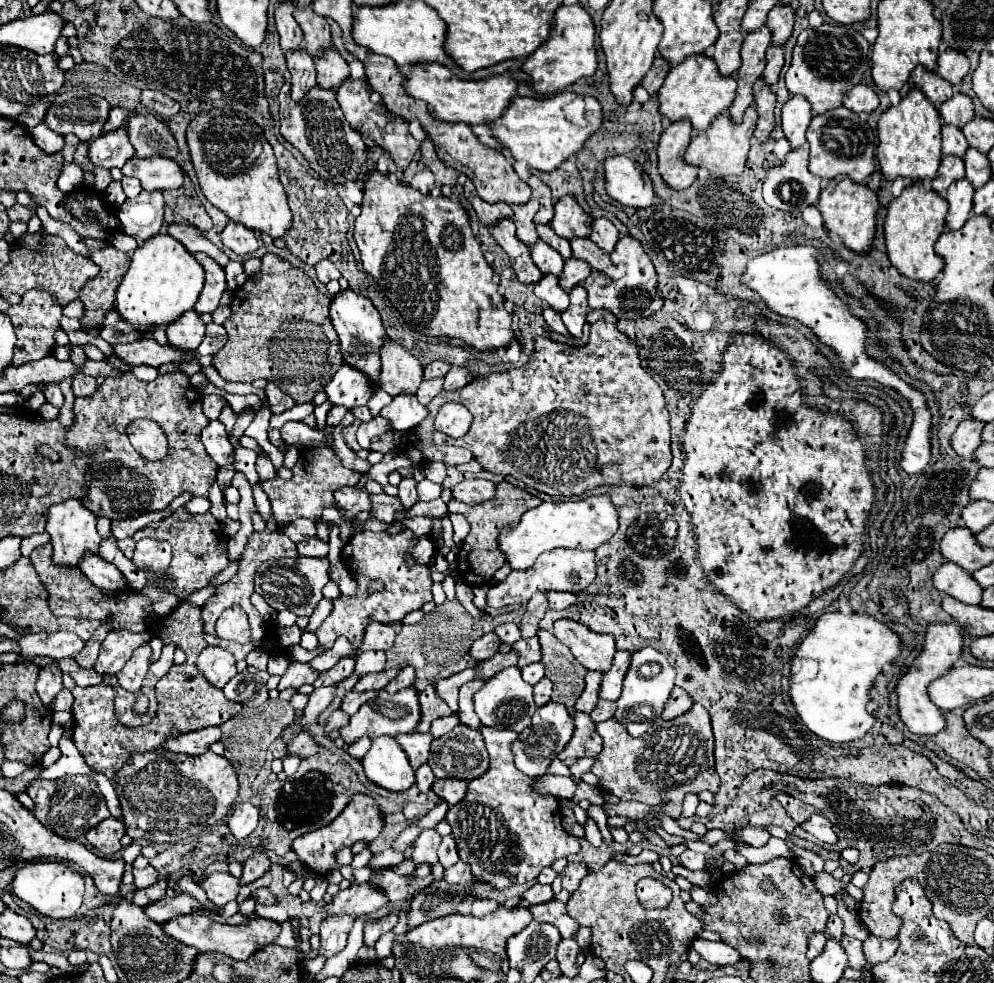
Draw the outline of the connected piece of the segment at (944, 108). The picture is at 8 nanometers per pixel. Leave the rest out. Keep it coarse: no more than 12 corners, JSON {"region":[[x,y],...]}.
{"region":[[955,94],[939,106],[945,124],[963,128],[975,116],[971,98]]}

